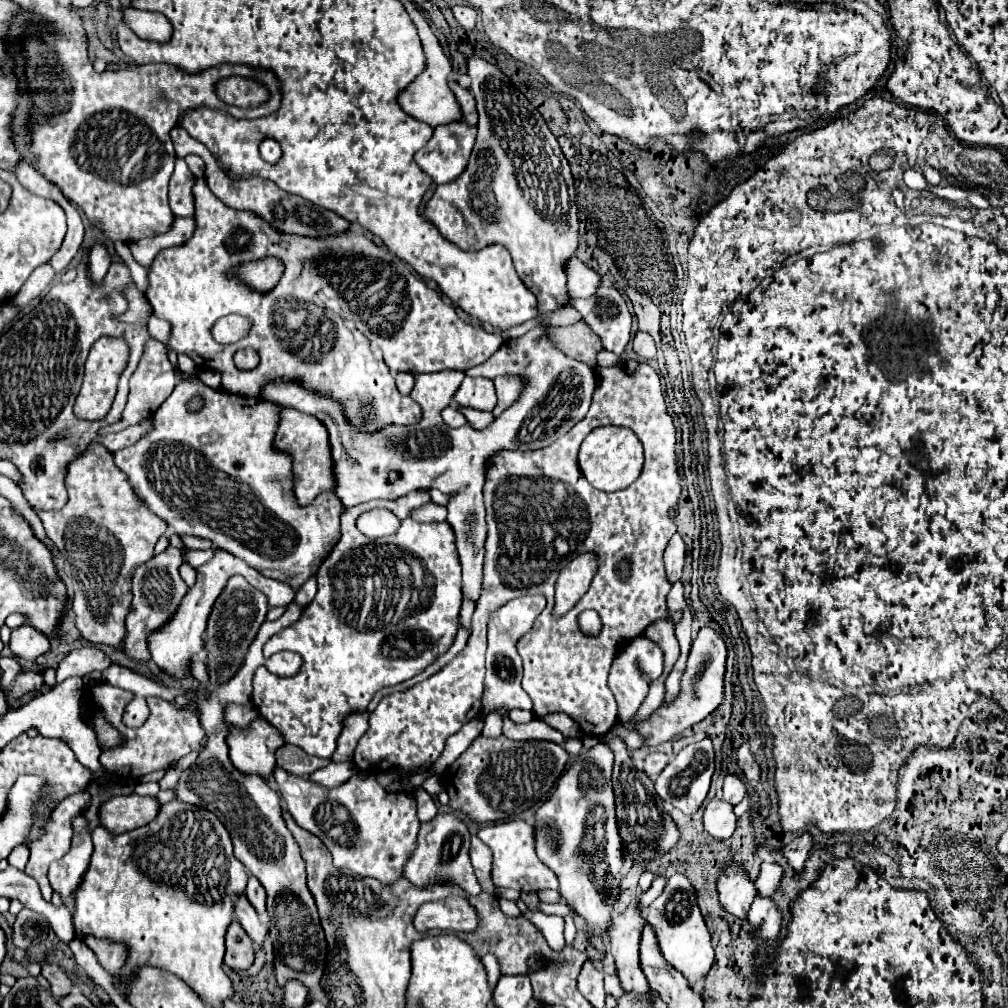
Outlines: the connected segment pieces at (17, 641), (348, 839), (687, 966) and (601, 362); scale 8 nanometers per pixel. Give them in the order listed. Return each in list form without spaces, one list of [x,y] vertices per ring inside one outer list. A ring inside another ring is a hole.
[[[26,624],[12,630],[12,638],[10,638],[10,650],[14,656],[22,658],[22,660],[36,660],[38,656],[46,654],[50,650],[50,640],[36,632],[34,628],[28,628]]]
[[[276,768],[274,782],[296,824],[326,844],[336,868],[346,868],[360,876],[372,876],[382,884],[392,884],[402,876],[404,864],[414,852],[416,836],[420,830],[414,794],[388,794],[378,784],[374,774],[362,772],[354,774],[342,786],[324,788],[314,784],[310,778],[294,776],[282,768]],[[334,826],[340,826],[342,834],[328,834]]]
[[[680,872],[670,876],[664,892],[646,908],[646,918],[658,936],[664,958],[688,978],[694,990],[700,990],[704,976],[708,974],[714,962],[714,948],[712,948],[712,934],[708,932],[708,926],[702,918],[702,912],[696,902],[696,890],[692,888],[688,876]]]
[[[601,350],[597,354],[598,363],[597,365],[600,367],[613,367],[613,366],[619,366],[622,363],[622,357],[618,356],[612,352],[609,352],[607,350]]]

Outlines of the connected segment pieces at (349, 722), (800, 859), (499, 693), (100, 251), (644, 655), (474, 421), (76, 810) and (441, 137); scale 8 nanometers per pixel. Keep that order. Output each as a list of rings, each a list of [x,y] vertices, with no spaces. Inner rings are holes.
[[[368,712],[350,714],[343,724],[337,748],[331,756],[332,762],[344,762],[352,758],[358,741],[369,728]]]
[[[804,832],[800,834],[796,840],[792,840],[788,846],[784,846],[784,856],[788,858],[788,864],[796,870],[796,872],[802,872],[804,868],[804,860],[808,858],[810,850],[812,850],[812,834],[810,832]]]
[[[520,596],[490,616],[488,652],[486,652],[486,680],[484,680],[484,696],[482,696],[484,712],[496,710],[500,706],[506,706],[508,710],[522,708],[522,710],[532,712],[532,700],[520,686],[522,660],[518,656],[516,642],[520,636],[524,636],[532,628],[534,620],[540,616],[544,606],[546,606],[544,596]]]
[[[96,242],[90,250],[90,256],[88,256],[88,270],[90,270],[90,278],[100,284],[102,278],[106,276],[110,268],[110,254],[108,254],[108,248],[106,244],[100,244]]]
[[[646,636],[636,638],[636,640],[628,642],[626,646],[622,646],[618,650],[618,656],[616,656],[616,660],[612,664],[612,670],[610,670],[608,684],[610,684],[610,690],[616,696],[616,702],[618,702],[620,722],[628,722],[634,716],[634,712],[640,708],[642,700],[648,694],[648,688],[650,688],[648,680],[660,678],[662,672],[664,672],[664,652],[660,650],[658,644],[654,644]]]
[[[460,408],[460,412],[466,416],[468,424],[470,424],[472,428],[478,428],[478,430],[486,428],[486,426],[494,420],[492,412],[480,412],[480,410],[472,410],[472,408]]]
[[[86,790],[78,792],[78,794],[72,794],[72,796],[66,796],[64,800],[60,800],[60,804],[54,808],[54,812],[50,814],[50,818],[44,824],[44,836],[40,836],[38,840],[34,840],[30,844],[30,860],[28,860],[28,866],[26,866],[26,874],[32,876],[38,882],[44,900],[52,898],[52,886],[48,882],[48,866],[50,866],[50,862],[62,858],[68,852],[70,838],[72,838],[72,826],[70,826],[70,822],[72,822],[74,816],[82,814],[88,808],[88,804],[90,804],[90,794]]]
[[[464,122],[444,124],[434,128],[434,136],[414,158],[436,184],[448,184],[464,172],[474,142],[474,126]]]

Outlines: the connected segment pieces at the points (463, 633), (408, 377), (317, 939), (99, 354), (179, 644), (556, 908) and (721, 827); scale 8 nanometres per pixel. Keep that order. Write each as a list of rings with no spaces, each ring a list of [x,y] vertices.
[[[459,624],[458,632],[454,639],[454,642],[446,653],[437,658],[430,666],[425,668],[414,678],[410,678],[410,680],[406,680],[406,682],[402,682],[402,684],[396,684],[396,686],[388,686],[388,688],[384,688],[382,692],[378,692],[378,694],[372,698],[372,702],[368,704],[368,708],[366,708],[366,710],[368,710],[368,712],[372,712],[372,710],[378,706],[378,702],[382,700],[382,696],[388,696],[388,694],[392,694],[392,692],[400,692],[400,690],[408,690],[408,688],[412,688],[414,684],[418,684],[437,673],[462,651],[467,643],[468,636],[468,630],[462,628],[461,624]]]
[[[400,372],[396,376],[396,386],[402,394],[410,394],[414,388],[414,382],[416,382],[416,374],[412,374],[412,372]]]
[[[292,602],[284,616],[270,622],[266,620],[260,626],[260,632],[256,640],[250,646],[250,652],[244,660],[244,666],[240,672],[226,684],[222,684],[214,692],[200,692],[198,694],[198,708],[200,708],[200,724],[206,730],[206,746],[202,748],[198,760],[186,768],[180,776],[180,782],[176,786],[176,794],[182,802],[204,806],[210,812],[214,812],[220,822],[230,832],[230,838],[234,842],[234,856],[260,880],[260,884],[266,890],[266,910],[270,914],[270,932],[274,944],[274,968],[276,968],[276,982],[284,986],[290,980],[302,982],[306,988],[314,988],[320,984],[320,978],[326,968],[326,956],[328,956],[328,944],[324,938],[324,930],[320,928],[318,910],[314,904],[314,898],[306,886],[306,866],[300,856],[300,848],[296,840],[292,838],[290,830],[284,826],[282,818],[282,804],[278,798],[278,792],[264,784],[258,776],[244,776],[238,772],[230,758],[228,758],[228,746],[226,746],[226,726],[222,720],[224,706],[228,703],[241,703],[246,705],[251,702],[252,676],[258,666],[264,664],[262,646],[266,640],[276,634],[278,630],[284,630],[286,626],[294,624],[302,614],[302,606]]]
[[[108,338],[108,340],[98,340],[90,348],[90,356],[86,360],[86,374],[84,374],[84,384],[82,390],[76,398],[74,412],[80,414],[82,418],[104,418],[112,406],[112,400],[116,396],[118,388],[118,378],[120,372],[124,372],[130,356],[130,346],[126,344],[124,338]]]
[[[218,550],[216,556],[208,564],[200,566],[196,572],[198,572],[198,580],[196,580],[194,588],[190,588],[188,594],[184,596],[184,600],[182,600],[178,612],[174,614],[174,618],[148,638],[152,660],[156,662],[156,666],[164,674],[170,674],[174,678],[184,678],[190,672],[192,656],[196,656],[204,650],[204,624],[208,620],[208,612],[212,612],[212,604],[216,602],[216,598],[224,590],[224,584],[228,582],[230,576],[234,576],[234,574],[244,576],[252,586],[260,588],[268,596],[270,606],[288,606],[294,600],[294,592],[288,584],[282,584],[278,580],[270,580],[270,578],[262,576],[258,570],[250,568],[244,560],[232,556],[224,550]]]
[[[540,902],[539,910],[547,915],[559,915],[559,916],[572,916],[576,917],[576,914],[570,910],[570,907],[566,903],[555,903],[555,904],[547,904],[544,902]]]
[[[710,800],[704,810],[704,828],[718,840],[730,838],[736,830],[738,816],[734,814],[734,806],[724,800]]]

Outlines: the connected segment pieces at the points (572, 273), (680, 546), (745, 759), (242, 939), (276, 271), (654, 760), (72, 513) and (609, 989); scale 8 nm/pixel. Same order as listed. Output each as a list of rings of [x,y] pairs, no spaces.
[[[574,258],[568,264],[566,274],[568,274],[568,284],[570,284],[568,290],[576,298],[588,298],[600,286],[600,276],[592,268],[588,268],[582,260],[578,260],[578,258]]]
[[[674,534],[670,538],[670,544],[664,552],[664,564],[666,564],[666,576],[670,582],[680,580],[682,576],[682,566],[684,566],[684,558],[686,558],[686,544],[682,540],[680,534]]]
[[[744,742],[740,746],[740,750],[738,750],[738,766],[742,768],[742,772],[744,772],[744,776],[748,780],[754,780],[754,782],[760,780],[760,766],[756,764],[756,760],[754,760],[754,756],[750,752],[750,744],[748,742]]]
[[[234,920],[226,932],[226,956],[224,964],[232,970],[246,970],[252,966],[256,954],[254,942],[248,938],[244,928]]]
[[[262,258],[256,262],[244,262],[233,270],[246,286],[254,292],[268,292],[278,282],[284,272],[284,264],[278,258]]]
[[[652,752],[652,754],[648,754],[648,758],[646,758],[646,762],[644,762],[644,772],[646,772],[650,778],[654,778],[654,776],[658,776],[658,774],[666,768],[666,764],[668,764],[668,756],[666,756],[666,754],[662,754],[662,752]]]
[[[90,444],[88,452],[70,462],[66,472],[68,504],[56,512],[40,512],[46,536],[54,542],[58,550],[58,562],[62,560],[62,570],[72,582],[76,614],[76,628],[92,644],[106,644],[118,648],[126,636],[126,614],[130,612],[132,602],[132,572],[136,566],[148,562],[154,556],[154,546],[162,534],[166,534],[168,524],[160,516],[152,514],[148,506],[136,496],[132,484],[120,468],[114,466],[114,456],[101,444]]]
[[[605,975],[604,988],[606,994],[613,996],[616,1000],[618,1000],[621,996],[624,995],[624,990],[622,989],[621,984],[616,975]]]

